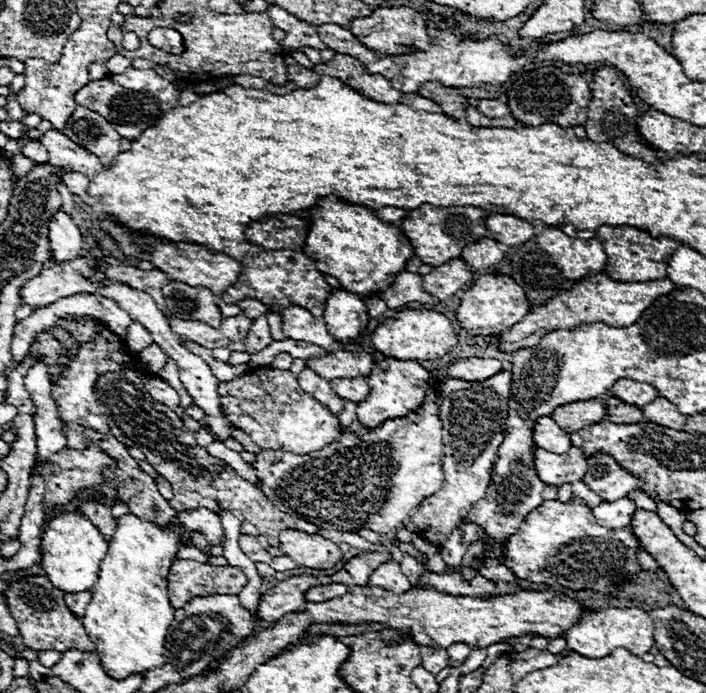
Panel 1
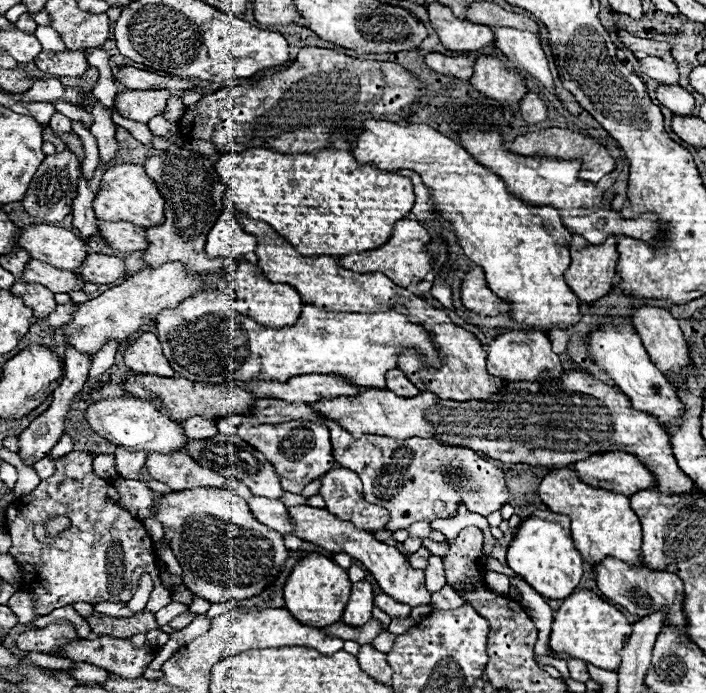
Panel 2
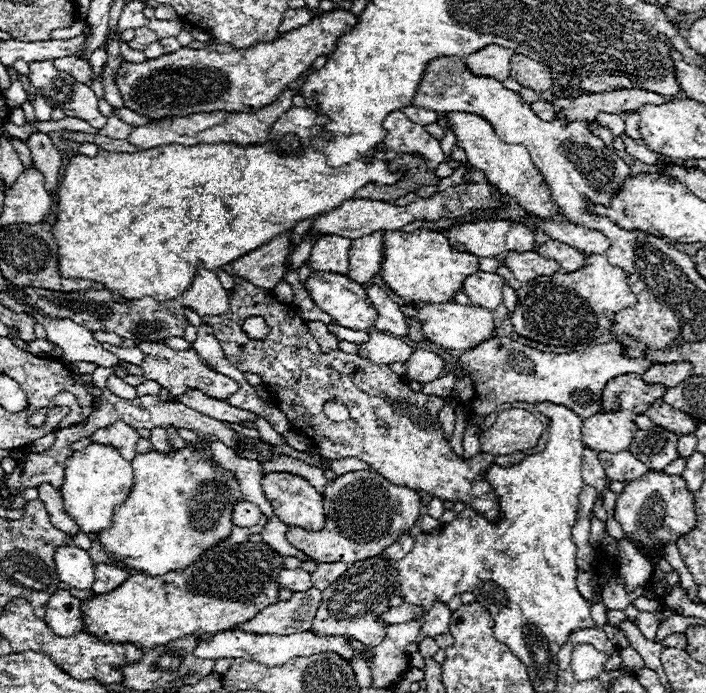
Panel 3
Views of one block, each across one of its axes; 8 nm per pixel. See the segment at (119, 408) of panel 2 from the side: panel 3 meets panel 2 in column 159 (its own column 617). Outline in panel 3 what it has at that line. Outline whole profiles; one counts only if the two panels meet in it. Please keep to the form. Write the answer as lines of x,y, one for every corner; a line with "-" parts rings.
622,396
618,412
600,412
584,420
582,442
596,452
624,452
628,450
638,426
634,422
634,398

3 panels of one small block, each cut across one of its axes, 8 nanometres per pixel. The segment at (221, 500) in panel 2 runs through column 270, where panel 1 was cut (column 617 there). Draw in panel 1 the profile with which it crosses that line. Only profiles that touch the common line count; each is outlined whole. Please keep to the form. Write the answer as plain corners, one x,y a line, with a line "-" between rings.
544,500
542,506
532,510
526,516
526,522
518,528
518,534
512,534
506,540
506,550
504,550
504,564
514,572
516,578
530,580
534,584
560,584
570,590
598,590
606,594
612,586
620,584
626,580
626,576
636,576
640,566
636,560
636,550
638,550
638,540
630,532
630,528
622,530
612,530
598,526
592,508
582,506
580,500

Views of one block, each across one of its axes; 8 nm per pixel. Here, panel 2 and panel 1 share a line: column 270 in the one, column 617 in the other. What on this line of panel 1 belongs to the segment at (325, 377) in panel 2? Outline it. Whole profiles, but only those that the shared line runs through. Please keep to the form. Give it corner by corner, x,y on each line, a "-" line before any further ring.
620,378
614,386
612,386
612,396
620,398
626,404
632,406
644,406
648,402
652,402
654,398
658,398
658,390
646,382
636,382
636,380
628,380
628,378

